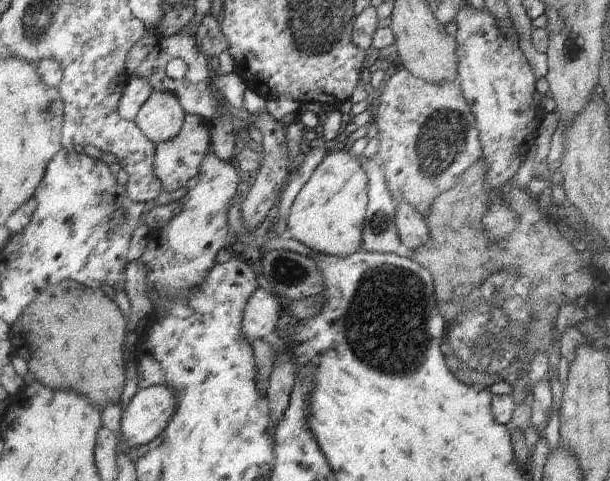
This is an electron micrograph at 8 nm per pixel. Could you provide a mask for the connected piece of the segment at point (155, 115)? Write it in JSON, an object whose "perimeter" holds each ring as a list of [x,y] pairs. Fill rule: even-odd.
{"perimeter":[[[155,92],[135,121],[158,145],[176,140],[187,123],[187,110],[170,92]]]}

